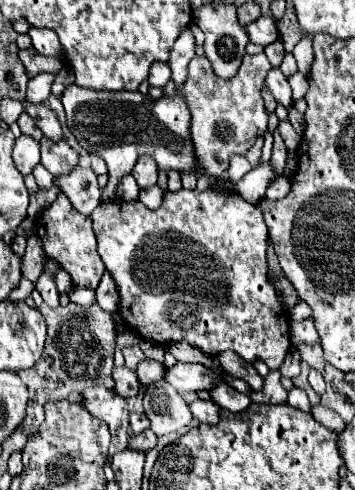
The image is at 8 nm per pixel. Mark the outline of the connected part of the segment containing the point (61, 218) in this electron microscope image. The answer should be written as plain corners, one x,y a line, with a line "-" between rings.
59,194
57,200
47,210
41,212
41,216
35,220
35,232
41,238
45,256
55,260
63,270
69,272
73,286
93,288
93,290
99,286
105,266
103,266
103,260
99,260
97,240
91,228
91,218
75,212
67,196

